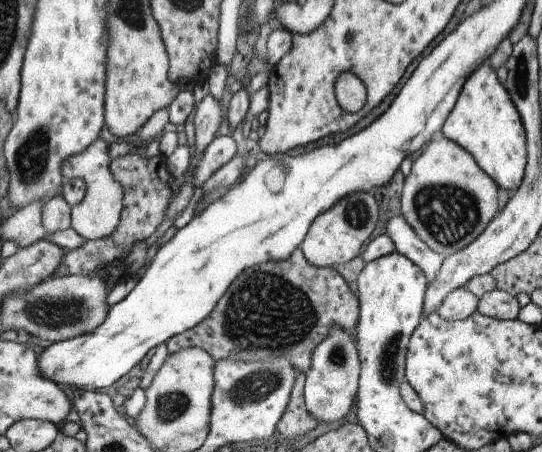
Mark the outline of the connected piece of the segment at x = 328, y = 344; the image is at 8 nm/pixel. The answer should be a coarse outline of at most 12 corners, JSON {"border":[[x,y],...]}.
{"border":[[331,323],[304,373],[305,410],[329,424],[352,412],[353,336]]}

